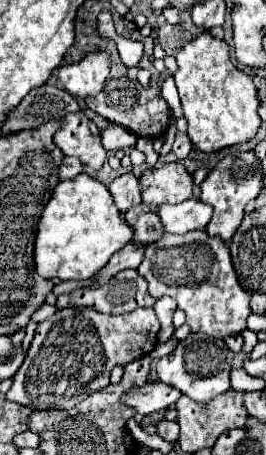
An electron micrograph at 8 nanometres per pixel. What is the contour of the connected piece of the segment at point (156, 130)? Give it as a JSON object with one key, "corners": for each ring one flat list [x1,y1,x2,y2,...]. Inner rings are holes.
{"corners":[[110,44,106,50,112,54,112,74,106,78,106,88,102,88,102,92,98,96,86,98,88,108,92,112,108,118,114,124,128,128,136,136,148,136,148,138,160,138,160,136,164,136,164,132,168,130,168,124,170,124,170,108,168,108,166,100,160,94,160,72,152,66,150,58,142,58,136,68,128,68,120,60,116,44],[140,68,148,68,152,72,150,88,142,88,138,84,136,74,138,74]]}

